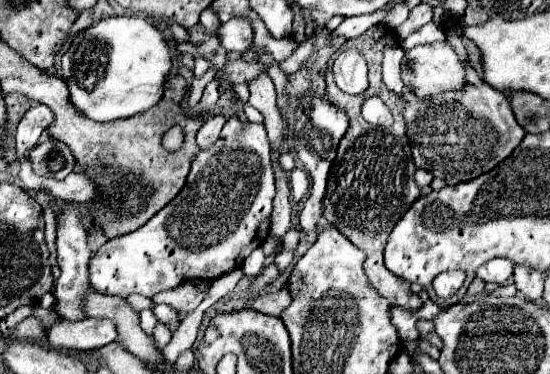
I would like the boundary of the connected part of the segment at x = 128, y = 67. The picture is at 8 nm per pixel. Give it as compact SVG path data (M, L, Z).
M106 17L92 27L74 35L70 47L62 55L62 79L70 91L70 103L74 109L94 121L114 121L128 115L142 113L158 103L162 97L164 77L170 71L170 51L162 33L142 17Z

